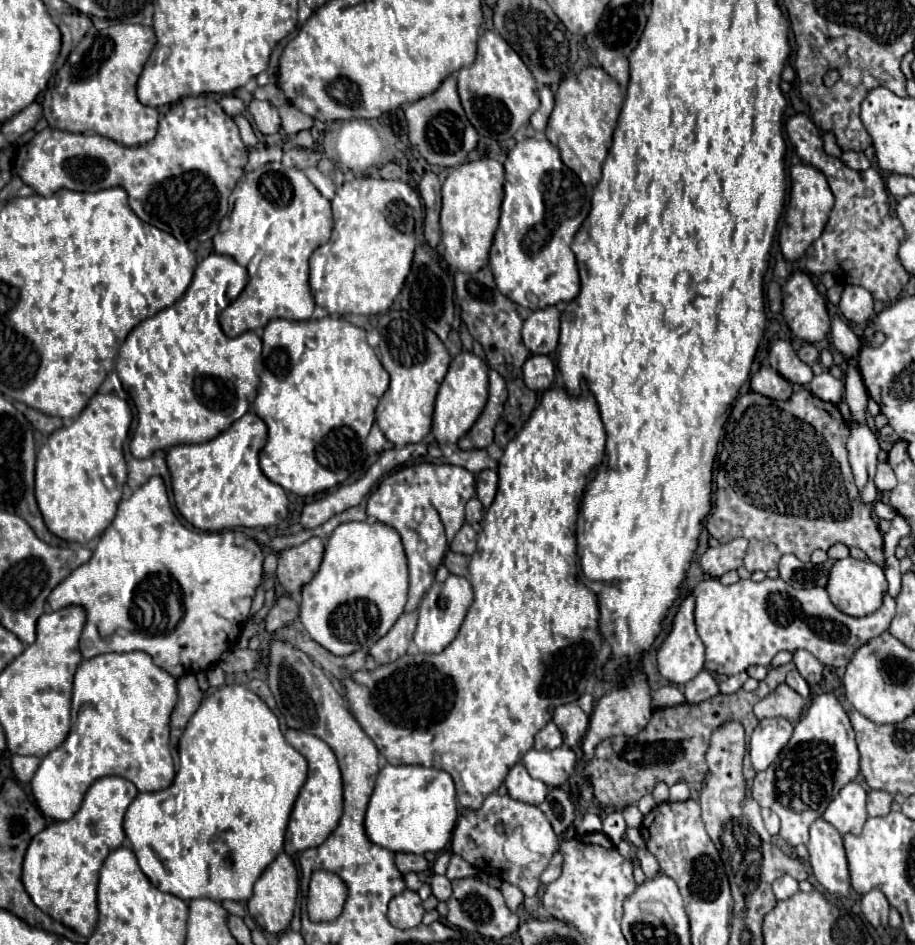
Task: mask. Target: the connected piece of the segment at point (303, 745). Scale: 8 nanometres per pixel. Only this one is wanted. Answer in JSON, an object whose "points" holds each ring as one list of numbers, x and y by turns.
{"points":[[288,729,286,741,296,751,300,751,308,761,308,781,300,789,300,795,294,803,288,831,286,831,286,841,284,841,286,853,296,855,304,849,310,849,310,847,324,843,328,839,328,835,332,833,332,829,338,825,340,813,342,813,342,775,340,775,336,755,318,737,304,733,304,731,298,731,298,729]]}

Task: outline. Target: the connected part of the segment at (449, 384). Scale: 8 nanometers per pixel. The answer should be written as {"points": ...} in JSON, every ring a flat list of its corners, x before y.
{"points":[[462,351,456,355,450,363,450,369,438,389,436,397,436,409,434,409,434,421,432,421,432,435,436,437,438,445,450,445,458,443,460,437,464,437,476,419,480,417,488,399,488,369,482,359,478,359,470,351]]}

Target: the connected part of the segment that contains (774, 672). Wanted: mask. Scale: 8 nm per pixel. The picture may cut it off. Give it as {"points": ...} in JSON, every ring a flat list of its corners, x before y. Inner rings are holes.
{"points":[[788,663,788,665,782,665,782,667,772,667,770,671,768,671,768,675,766,675,766,683,768,683,768,687,770,689,776,689,784,679,786,679,786,673,788,671,792,671,796,665,794,663]]}

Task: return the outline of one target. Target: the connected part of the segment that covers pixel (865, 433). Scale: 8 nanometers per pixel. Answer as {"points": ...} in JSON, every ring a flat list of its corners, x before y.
{"points":[[868,425,852,427,852,435,848,439,848,455,850,455,850,465,854,471,854,479,856,479,856,487,860,491,862,503,874,503,878,495,876,483,874,483,878,451,880,451,878,439,868,429]]}

